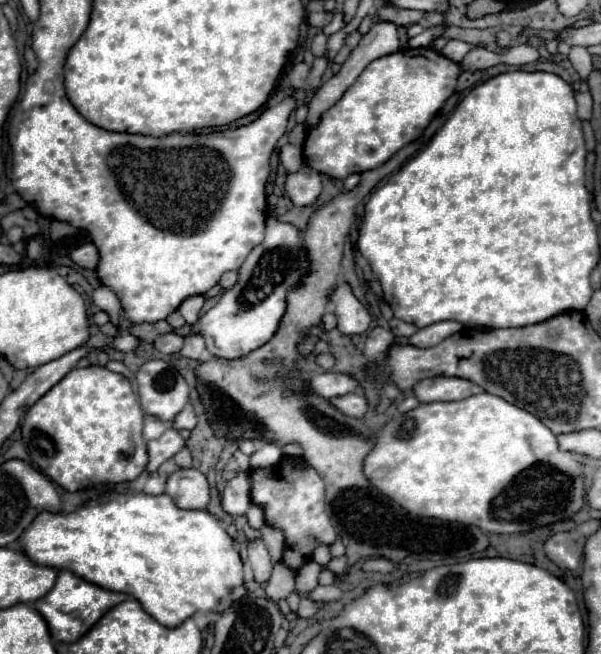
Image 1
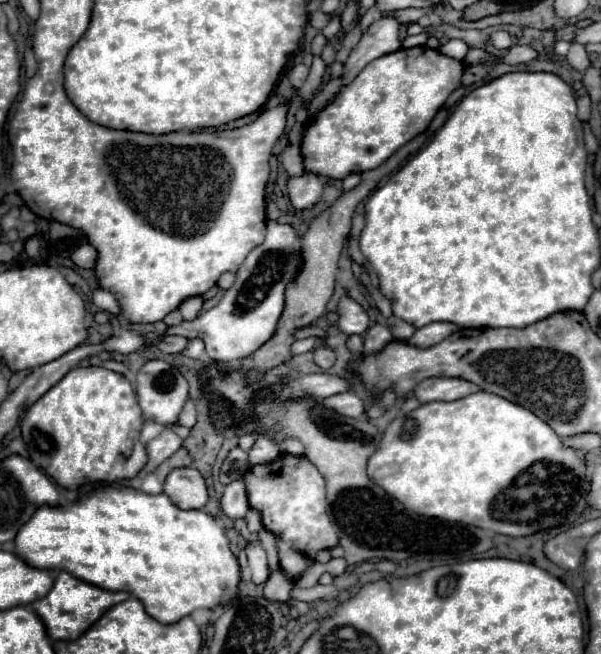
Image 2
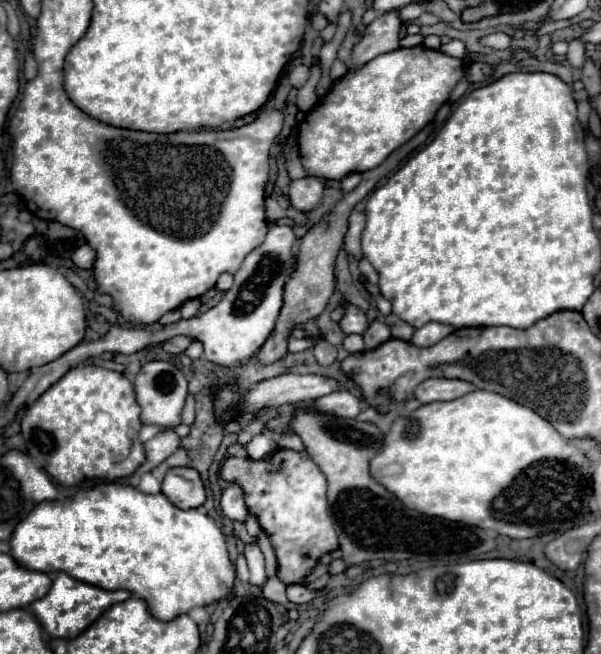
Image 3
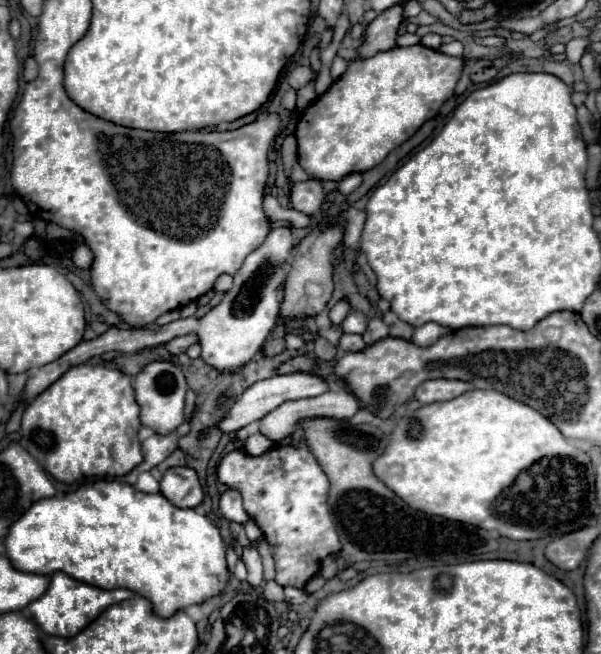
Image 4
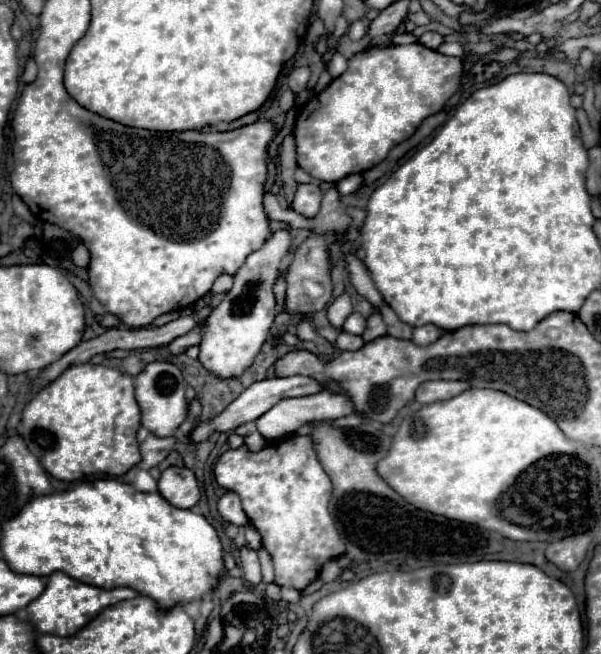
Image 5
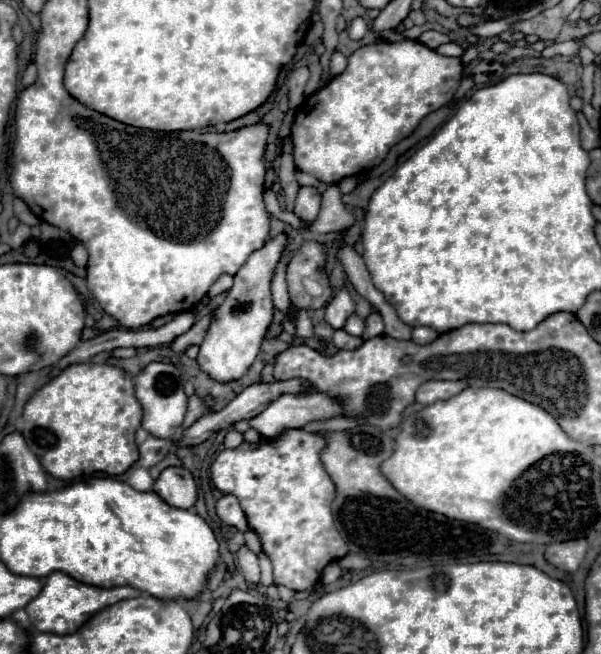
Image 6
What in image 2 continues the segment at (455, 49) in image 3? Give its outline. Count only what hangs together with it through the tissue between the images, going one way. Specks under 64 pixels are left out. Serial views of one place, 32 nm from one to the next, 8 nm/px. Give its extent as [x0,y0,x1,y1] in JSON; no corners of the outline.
[440,40,470,60]

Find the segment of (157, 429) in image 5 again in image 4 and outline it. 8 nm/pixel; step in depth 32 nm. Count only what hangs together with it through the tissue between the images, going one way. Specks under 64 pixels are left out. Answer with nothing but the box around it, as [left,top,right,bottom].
[134,362,188,434]

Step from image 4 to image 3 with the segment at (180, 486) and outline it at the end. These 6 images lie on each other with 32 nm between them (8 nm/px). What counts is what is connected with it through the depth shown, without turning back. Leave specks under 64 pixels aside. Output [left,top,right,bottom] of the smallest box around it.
[162,468,206,510]

